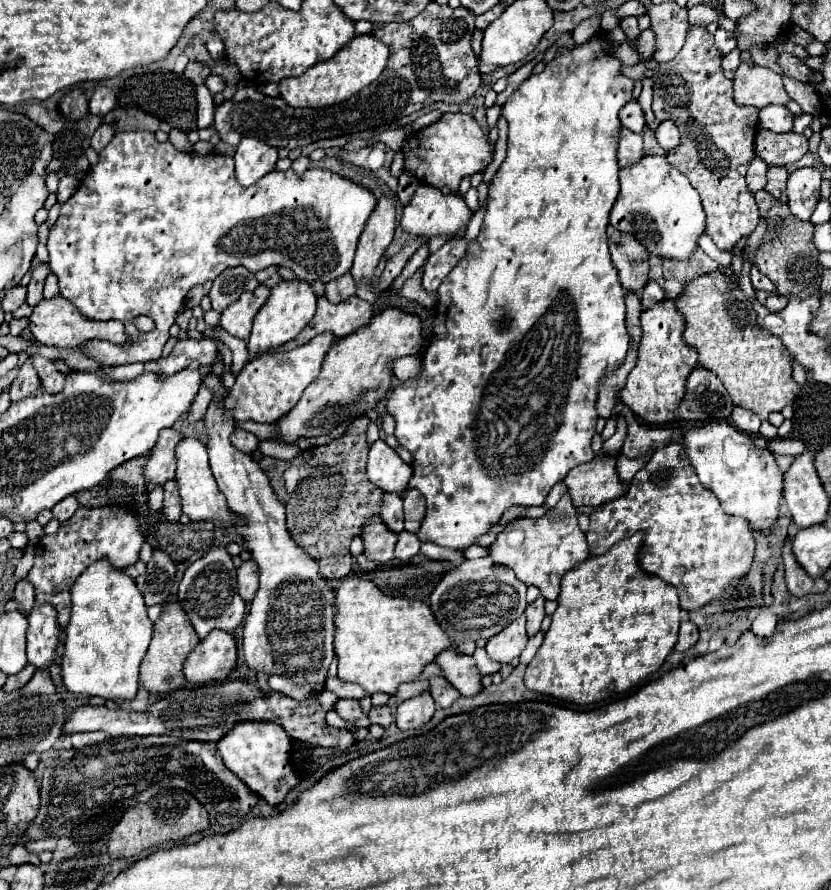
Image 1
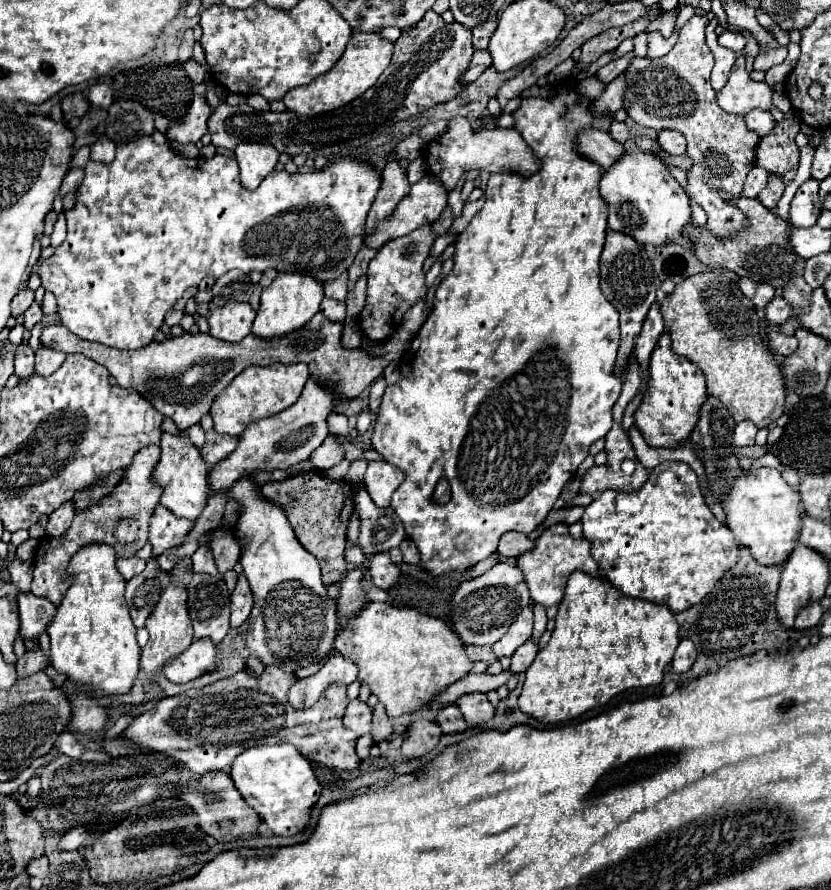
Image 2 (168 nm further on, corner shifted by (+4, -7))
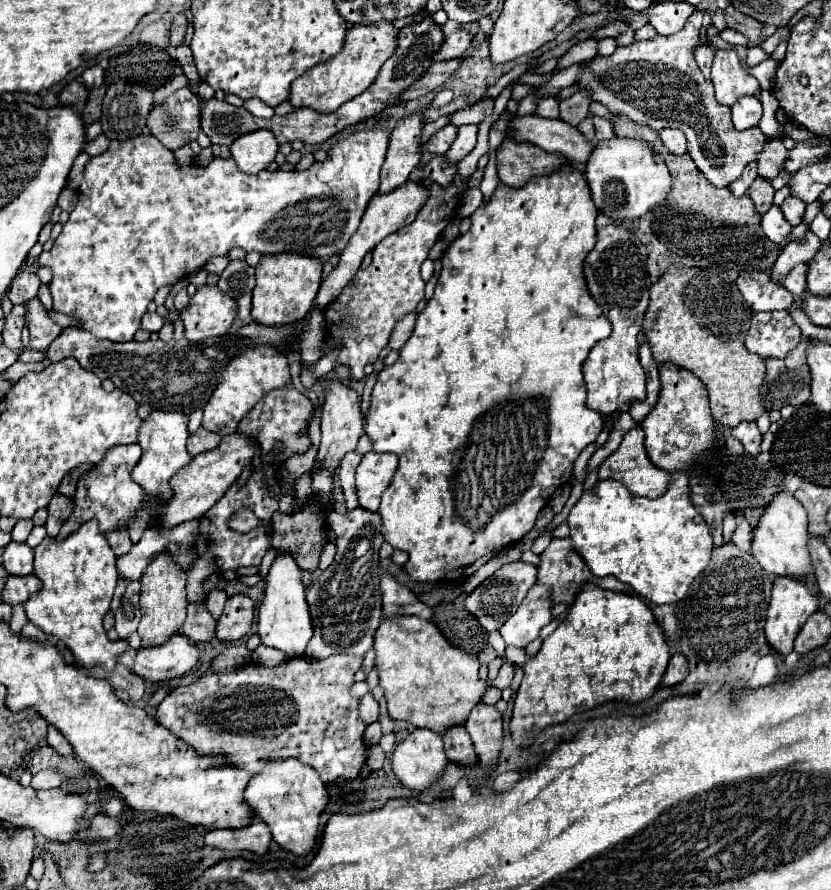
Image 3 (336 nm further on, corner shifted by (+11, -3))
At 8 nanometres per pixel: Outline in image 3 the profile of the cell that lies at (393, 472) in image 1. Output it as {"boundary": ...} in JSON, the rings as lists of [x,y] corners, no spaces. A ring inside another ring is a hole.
{"boundary":[[[366,453],[356,469],[356,489],[360,507],[368,511],[378,511],[380,495],[388,487],[394,471],[398,467],[398,457],[392,453]]]}

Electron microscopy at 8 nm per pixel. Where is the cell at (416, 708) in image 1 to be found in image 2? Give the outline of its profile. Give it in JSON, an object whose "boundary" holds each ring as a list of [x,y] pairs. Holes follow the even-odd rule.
{"boundary":[[[419,719],[411,725],[411,729],[407,731],[407,739],[403,741],[401,753],[405,759],[419,759],[425,757],[427,753],[431,753],[439,739],[441,739],[443,731],[437,723],[431,723],[427,719]]]}

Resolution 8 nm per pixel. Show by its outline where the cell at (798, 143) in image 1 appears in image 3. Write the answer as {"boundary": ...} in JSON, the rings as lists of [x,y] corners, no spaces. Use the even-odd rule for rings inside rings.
{"boundary":[[[778,123],[780,129],[780,137],[768,137],[764,143],[762,153],[758,155],[758,175],[766,177],[766,179],[774,179],[786,163],[788,157],[788,149],[784,147],[782,139],[784,139],[784,123]]]}

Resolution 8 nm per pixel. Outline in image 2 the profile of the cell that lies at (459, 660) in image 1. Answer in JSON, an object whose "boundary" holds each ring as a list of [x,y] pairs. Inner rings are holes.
{"boundary":[[[485,693],[463,695],[463,697],[459,697],[457,705],[469,727],[479,727],[479,725],[487,723],[489,719],[493,719],[493,715],[495,715],[495,707],[487,701]]]}

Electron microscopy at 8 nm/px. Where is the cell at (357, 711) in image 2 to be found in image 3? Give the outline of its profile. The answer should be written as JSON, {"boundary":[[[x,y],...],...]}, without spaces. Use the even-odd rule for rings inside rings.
{"boundary":[[[368,693],[368,695],[364,695],[364,697],[360,699],[358,711],[360,711],[360,717],[362,717],[362,721],[364,721],[366,725],[370,725],[372,721],[378,719],[378,703],[374,701],[372,693]]]}

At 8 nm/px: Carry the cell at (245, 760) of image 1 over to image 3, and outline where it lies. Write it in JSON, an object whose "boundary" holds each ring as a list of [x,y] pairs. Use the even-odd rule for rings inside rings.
{"boundary":[[[292,757],[268,759],[264,763],[264,769],[252,775],[252,779],[248,781],[244,789],[244,799],[270,827],[272,837],[280,847],[296,855],[304,855],[312,849],[318,835],[318,815],[328,803],[326,787],[312,767]]]}

